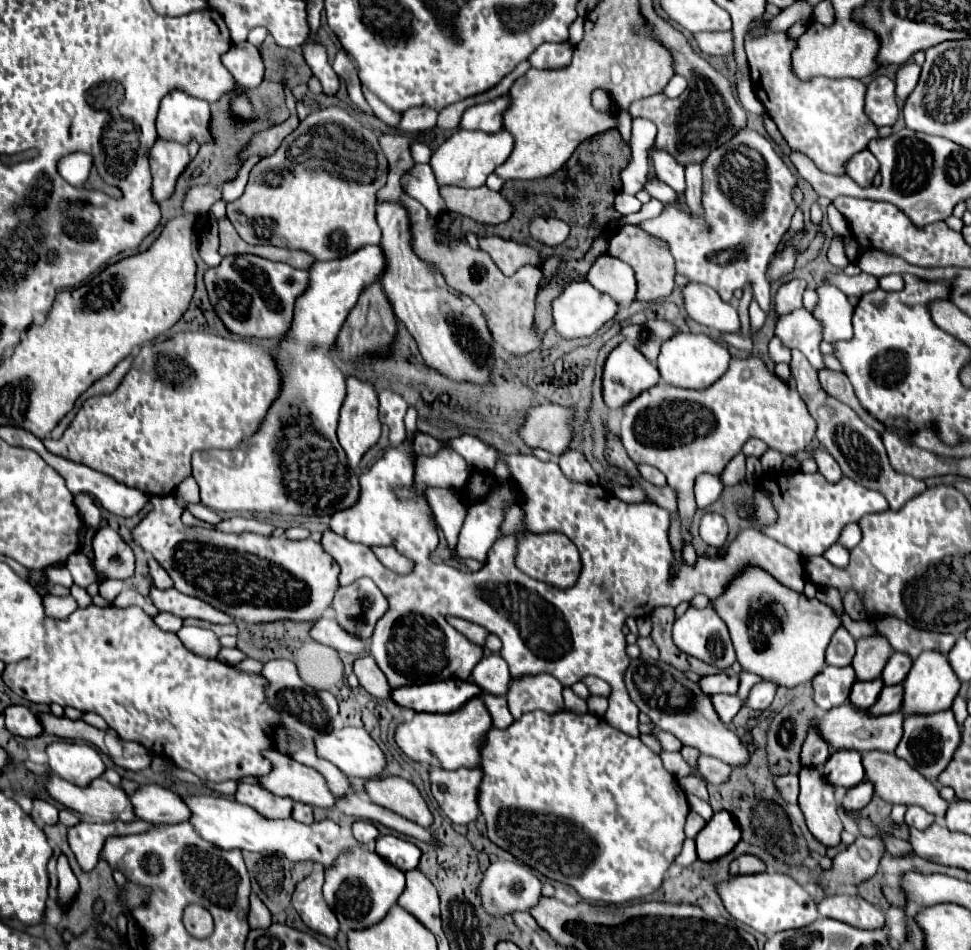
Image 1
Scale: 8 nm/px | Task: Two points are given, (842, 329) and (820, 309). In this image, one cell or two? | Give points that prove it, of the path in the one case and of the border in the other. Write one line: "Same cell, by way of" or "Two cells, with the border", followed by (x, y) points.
Same cell, by way of (830, 320)

